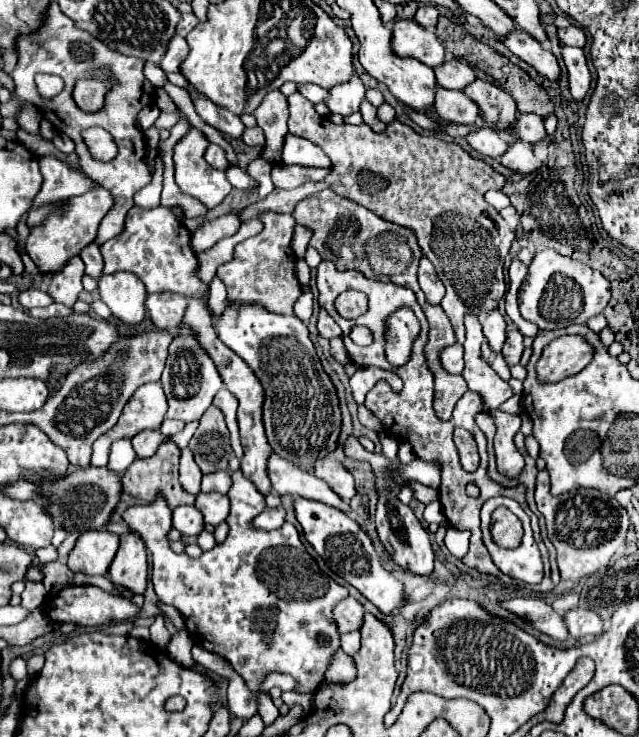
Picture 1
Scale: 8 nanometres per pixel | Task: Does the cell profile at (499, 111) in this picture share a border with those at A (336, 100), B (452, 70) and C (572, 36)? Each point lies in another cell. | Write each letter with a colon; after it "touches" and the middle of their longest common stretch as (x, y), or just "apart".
A: apart
B: touches (469, 83)
C: apart

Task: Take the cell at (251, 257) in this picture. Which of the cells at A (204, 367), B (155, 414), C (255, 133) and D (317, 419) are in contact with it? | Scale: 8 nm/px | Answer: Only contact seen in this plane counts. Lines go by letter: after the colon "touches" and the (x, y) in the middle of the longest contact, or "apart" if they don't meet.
A: apart
B: apart
C: apart
D: touches (259, 303)

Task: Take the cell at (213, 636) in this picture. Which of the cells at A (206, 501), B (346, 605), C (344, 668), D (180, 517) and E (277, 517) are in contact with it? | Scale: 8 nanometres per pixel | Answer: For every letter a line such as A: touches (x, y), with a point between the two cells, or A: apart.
A: touches (230, 506)
B: touches (335, 619)
C: touches (330, 663)
D: touches (170, 518)
E: touches (262, 529)

